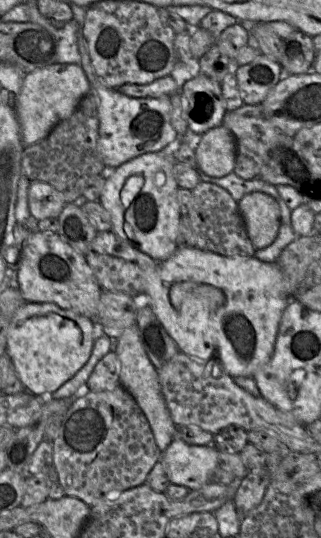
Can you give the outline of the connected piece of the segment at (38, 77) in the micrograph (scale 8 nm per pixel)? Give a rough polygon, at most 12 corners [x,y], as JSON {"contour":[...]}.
{"contour":[[81,65],[25,73],[24,146],[44,139],[91,91]]}

